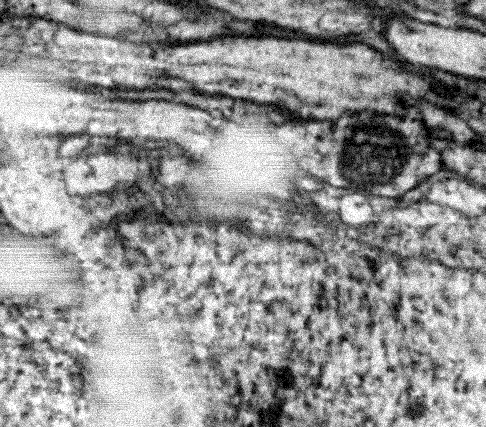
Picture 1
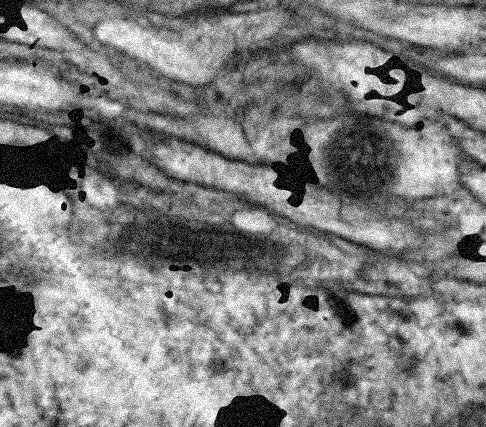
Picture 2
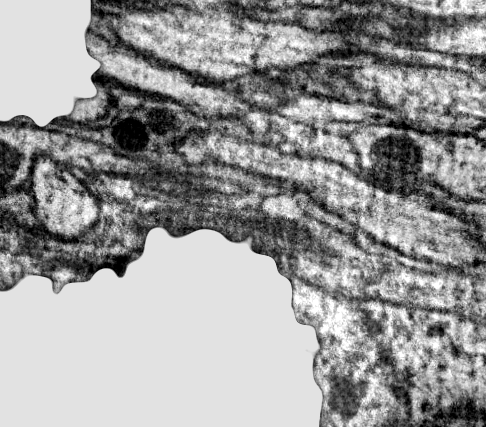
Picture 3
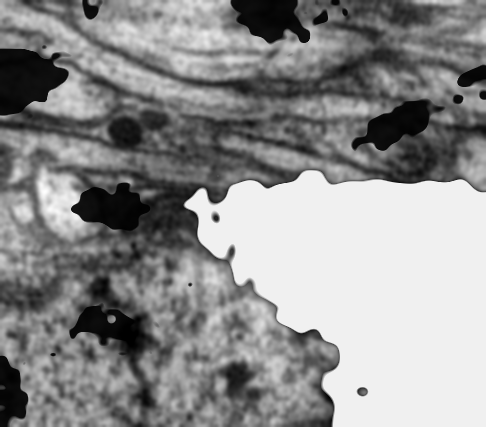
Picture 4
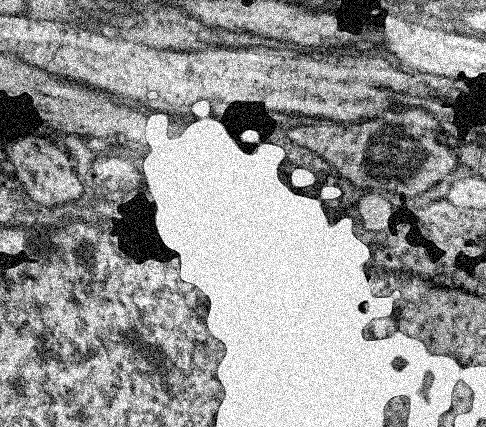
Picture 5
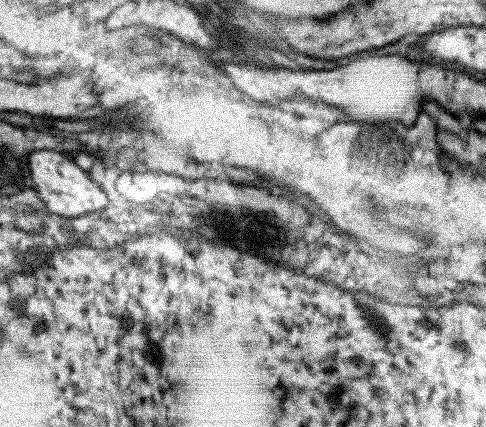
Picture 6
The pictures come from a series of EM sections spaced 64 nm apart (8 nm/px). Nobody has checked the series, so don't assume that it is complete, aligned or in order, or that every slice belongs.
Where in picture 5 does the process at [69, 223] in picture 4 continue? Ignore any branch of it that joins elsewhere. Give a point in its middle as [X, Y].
[48, 175]

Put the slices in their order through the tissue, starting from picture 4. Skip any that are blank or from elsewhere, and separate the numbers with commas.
4, 3, 2, 6, 1, 5

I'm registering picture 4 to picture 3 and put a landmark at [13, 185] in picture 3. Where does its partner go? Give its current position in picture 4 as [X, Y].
[12, 183]

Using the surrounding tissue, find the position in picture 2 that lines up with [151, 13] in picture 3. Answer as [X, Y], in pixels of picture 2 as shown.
[126, 16]

